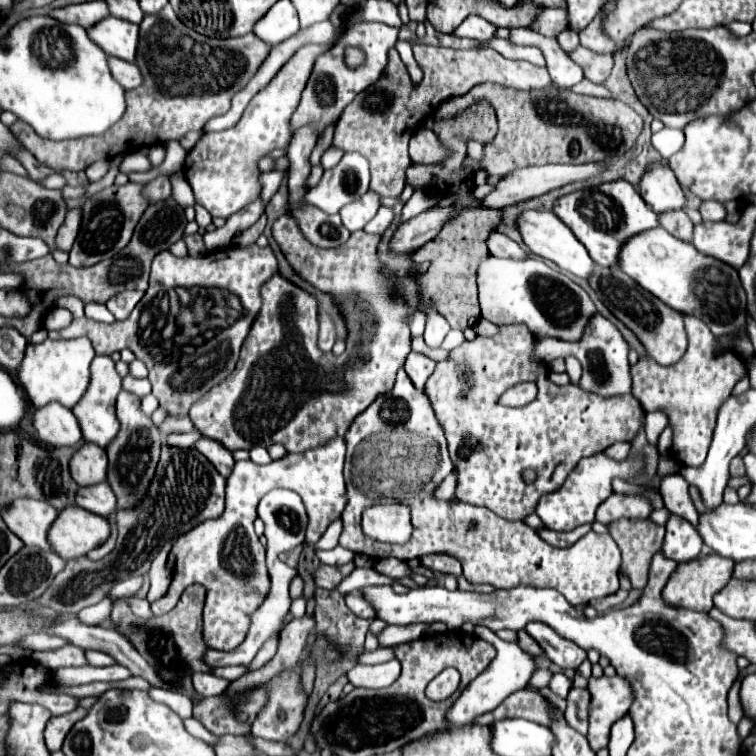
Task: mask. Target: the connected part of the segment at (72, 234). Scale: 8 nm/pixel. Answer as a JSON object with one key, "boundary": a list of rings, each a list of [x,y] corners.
{"boundary":[[[80,207],[68,211],[68,217],[64,219],[64,223],[58,231],[58,237],[56,237],[56,249],[70,251],[70,247],[78,235],[78,229],[80,229]]]}

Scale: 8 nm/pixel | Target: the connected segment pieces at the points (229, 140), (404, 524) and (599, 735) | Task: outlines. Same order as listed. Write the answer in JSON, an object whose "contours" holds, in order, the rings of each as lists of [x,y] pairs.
{"contours":[[[[304,45],[290,61],[274,75],[274,79],[258,91],[246,107],[242,119],[226,131],[202,133],[198,143],[188,151],[184,161],[184,173],[194,189],[196,203],[202,205],[212,217],[230,217],[242,207],[250,205],[260,197],[260,169],[258,161],[272,149],[286,149],[292,139],[290,117],[300,103],[300,93],[312,73],[312,65],[320,53],[328,47]]],[[[402,503],[372,505],[364,509],[363,532],[384,543],[404,543],[412,535],[410,507]]],[[[618,675],[600,679],[590,677],[588,691],[588,743],[594,751],[600,751],[608,745],[610,727],[628,713],[632,705],[632,687]]]]}

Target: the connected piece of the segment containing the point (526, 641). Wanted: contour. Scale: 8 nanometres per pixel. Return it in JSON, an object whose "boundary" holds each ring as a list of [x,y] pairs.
{"boundary":[[[518,631],[518,645],[520,645],[524,651],[528,651],[530,655],[534,655],[534,657],[544,655],[542,649],[540,649],[540,645],[538,645],[526,631]]]}

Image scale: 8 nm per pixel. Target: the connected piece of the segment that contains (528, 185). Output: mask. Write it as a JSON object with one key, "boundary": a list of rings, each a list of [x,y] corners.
{"boundary":[[[586,163],[586,165],[540,165],[540,167],[524,167],[524,169],[516,169],[508,175],[504,175],[496,187],[480,201],[480,207],[490,207],[490,209],[500,209],[504,205],[514,205],[518,201],[526,201],[526,199],[532,199],[532,197],[538,197],[542,193],[548,193],[550,189],[556,189],[556,187],[562,187],[566,183],[572,183],[572,181],[580,181],[580,179],[586,179],[586,177],[592,177],[596,173],[600,173],[602,169],[596,165],[596,163]]]}

